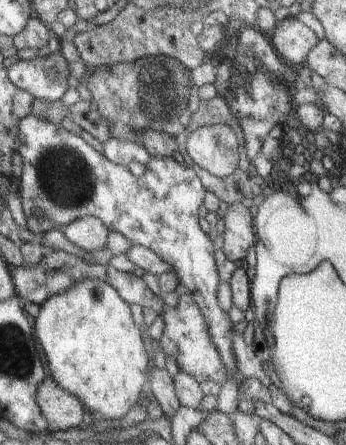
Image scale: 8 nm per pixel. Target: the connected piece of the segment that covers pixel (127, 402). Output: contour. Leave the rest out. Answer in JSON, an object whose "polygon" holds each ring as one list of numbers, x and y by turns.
{"polygon":[[87,279,75,282,75,286,47,298,40,304,37,317,32,318,34,336,44,357,47,373,63,390,79,398,89,424,96,420,112,420,117,424,140,400,143,386,149,380,147,366,152,357,147,351,148,342,133,322,129,305,109,284]]}

